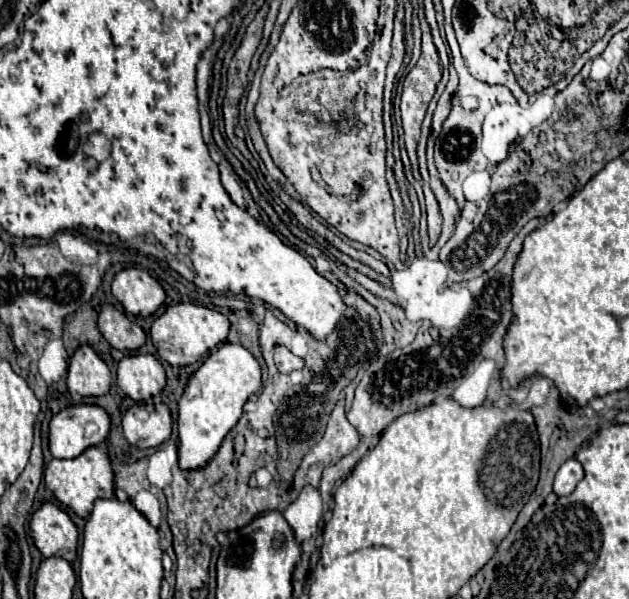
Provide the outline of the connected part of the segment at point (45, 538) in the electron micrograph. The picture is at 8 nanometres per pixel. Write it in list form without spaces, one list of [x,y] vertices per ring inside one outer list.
[[[44,503],[30,523],[34,545],[44,557],[62,557],[66,561],[76,559],[78,531],[72,519],[54,503]]]

